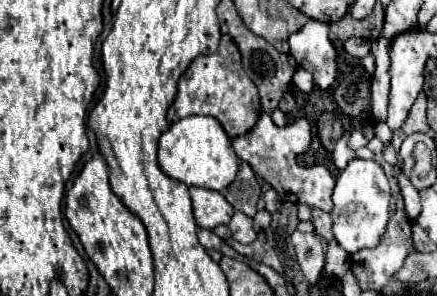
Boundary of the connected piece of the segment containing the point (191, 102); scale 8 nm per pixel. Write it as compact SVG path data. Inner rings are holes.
M222 36L220 46L214 54L198 56L178 82L178 94L168 110L168 120L178 122L180 118L192 114L204 114L216 118L230 138L246 134L260 116L258 90L254 82L244 74L240 52L236 44L230 40L230 36Z

